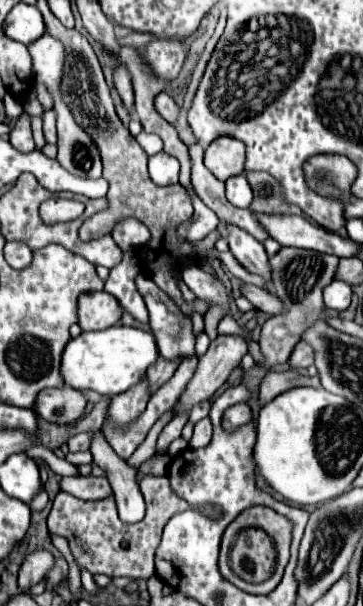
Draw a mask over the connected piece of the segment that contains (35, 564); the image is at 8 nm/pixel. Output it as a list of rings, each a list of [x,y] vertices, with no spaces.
[[[36,549],[30,555],[26,555],[20,571],[18,571],[18,585],[22,589],[30,589],[34,583],[44,579],[44,575],[52,569],[54,555],[46,549]]]

